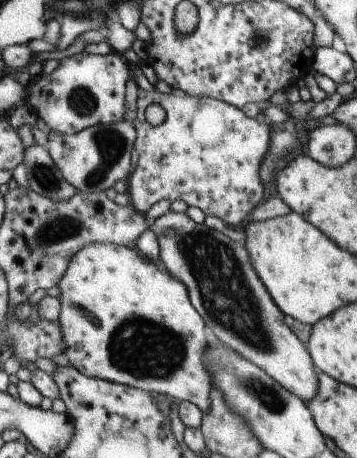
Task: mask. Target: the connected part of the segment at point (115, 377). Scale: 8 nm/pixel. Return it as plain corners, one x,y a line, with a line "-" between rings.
100,242
80,246
70,256
66,272
60,276
56,287
59,289
60,338
64,344
62,355
74,370
87,377
163,394
176,402
191,402
201,414
208,410
210,386
202,358
210,339
202,317
192,308
180,280
170,276
160,264
146,260
134,248

